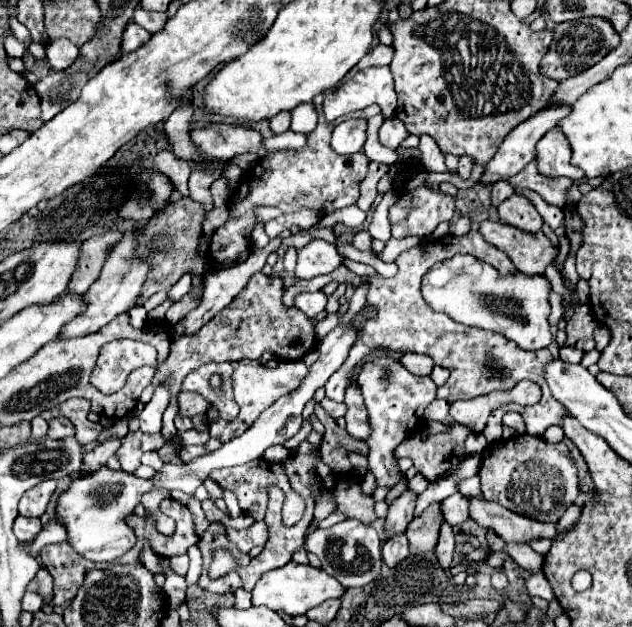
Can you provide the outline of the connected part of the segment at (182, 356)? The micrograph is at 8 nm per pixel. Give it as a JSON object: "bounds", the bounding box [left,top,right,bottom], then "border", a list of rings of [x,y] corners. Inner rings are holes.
{"bounds":[153,273,327,439],"border":[[[255,273],[251,277],[251,283],[247,283],[247,287],[223,311],[219,311],[209,323],[205,323],[197,335],[187,335],[185,339],[177,337],[175,343],[171,343],[171,355],[167,357],[167,363],[159,367],[153,383],[159,385],[161,381],[167,381],[171,383],[173,393],[167,411],[163,413],[161,435],[165,439],[173,439],[177,435],[177,429],[173,425],[173,419],[177,415],[175,397],[179,393],[179,383],[189,371],[199,369],[209,361],[233,363],[241,359],[259,359],[265,351],[273,353],[281,361],[303,359],[307,353],[313,351],[313,343],[317,341],[315,327],[325,317],[327,311],[321,311],[317,317],[307,317],[301,309],[287,307],[283,303],[283,279],[265,273]]]}

